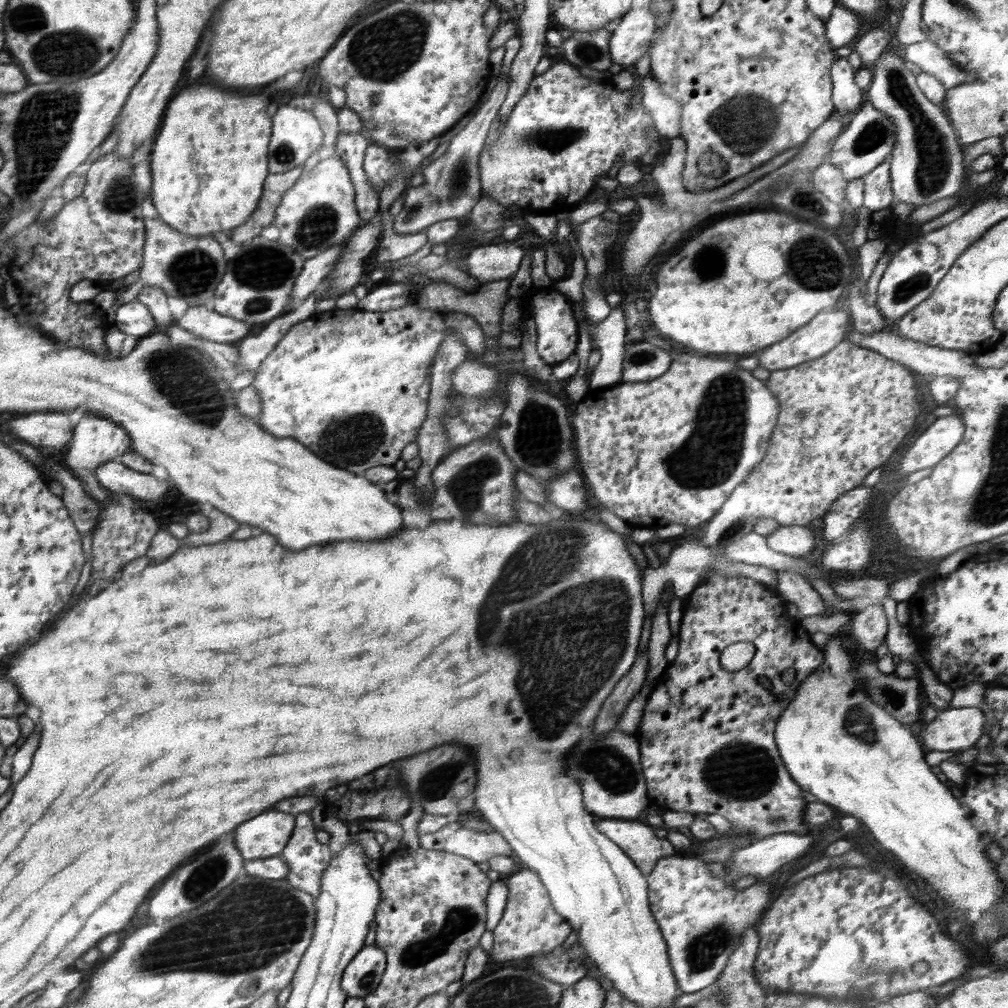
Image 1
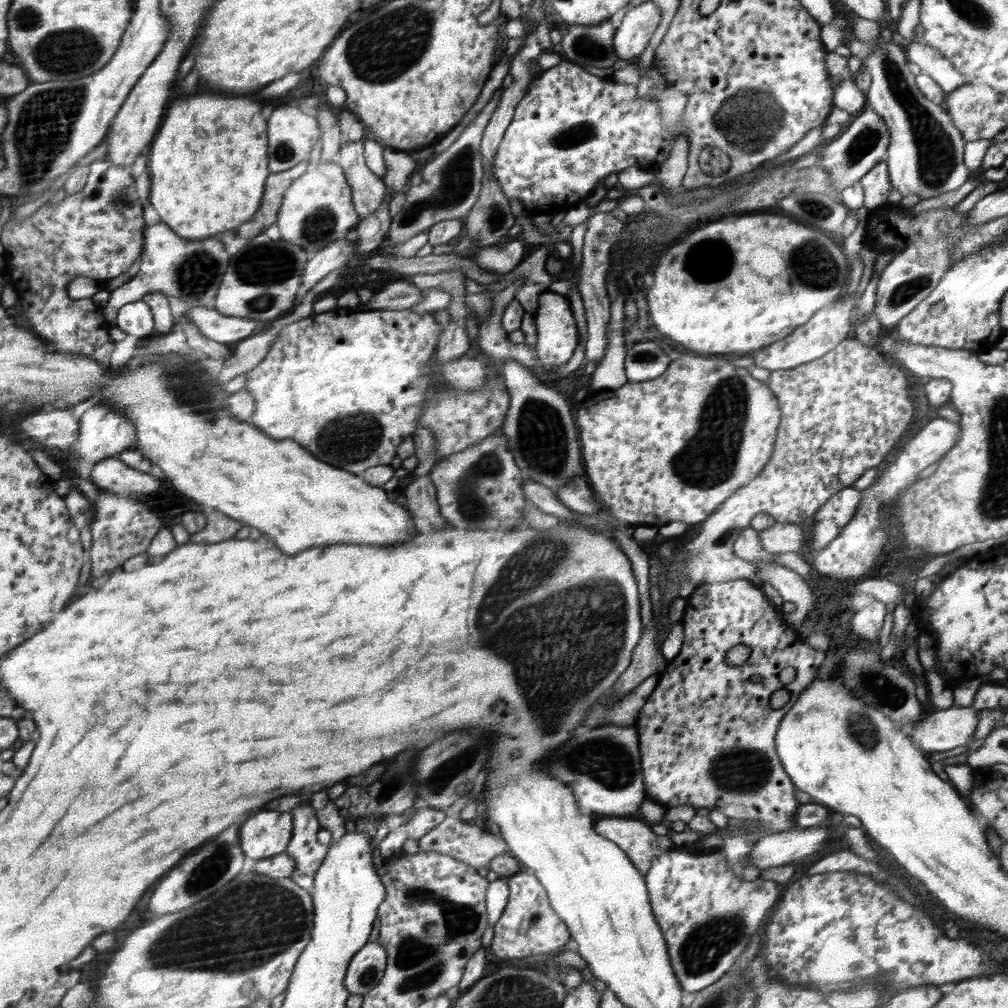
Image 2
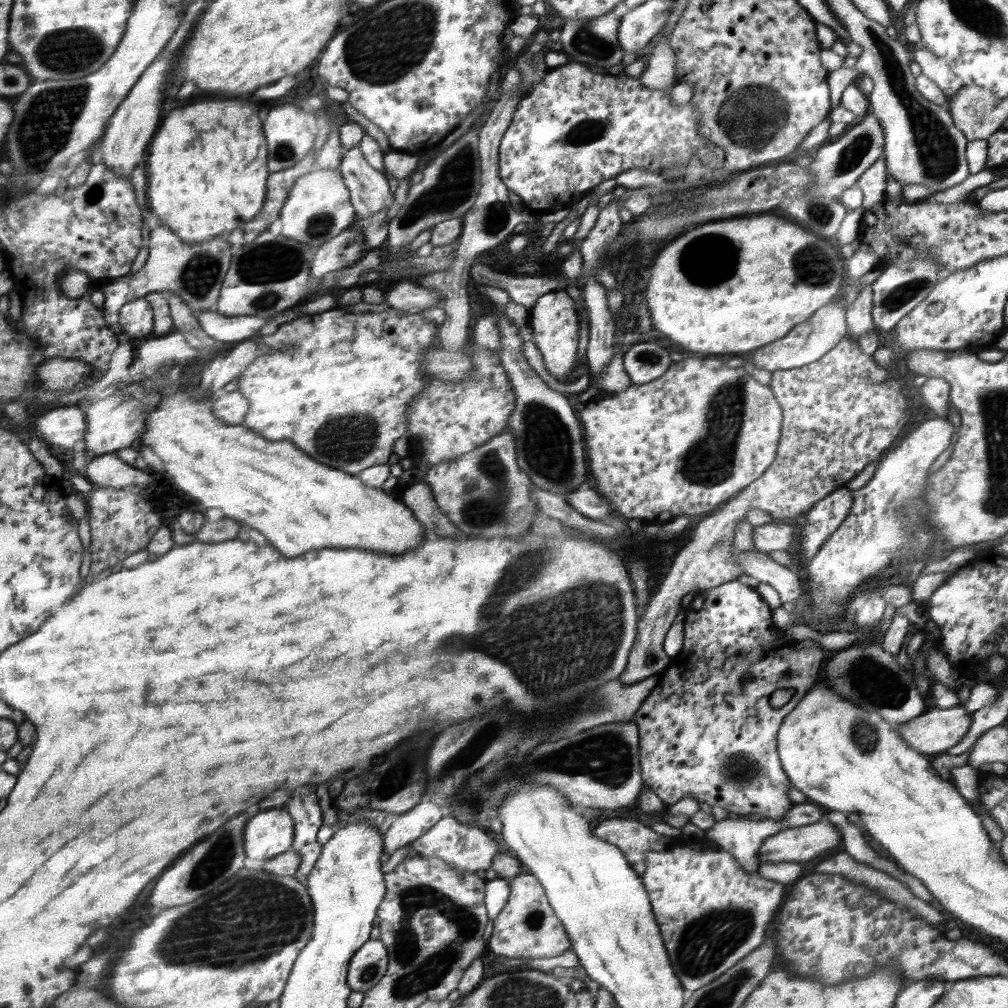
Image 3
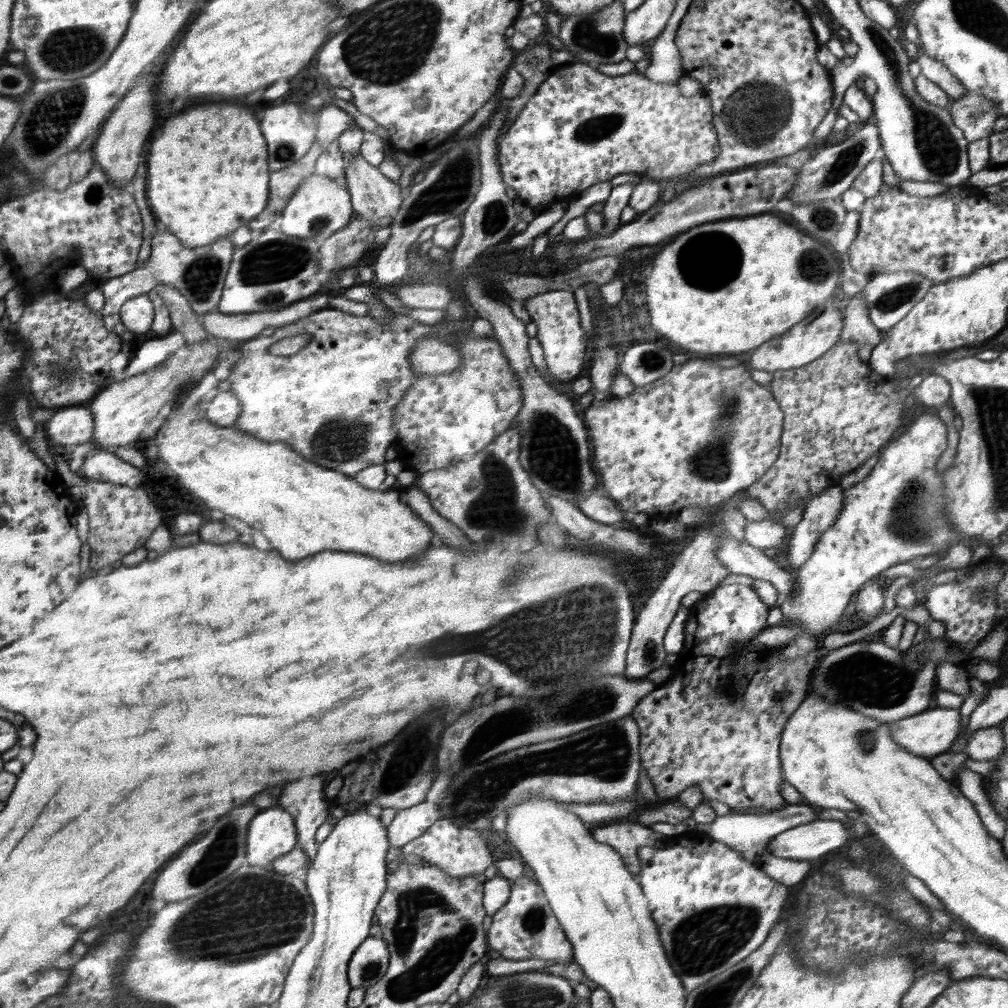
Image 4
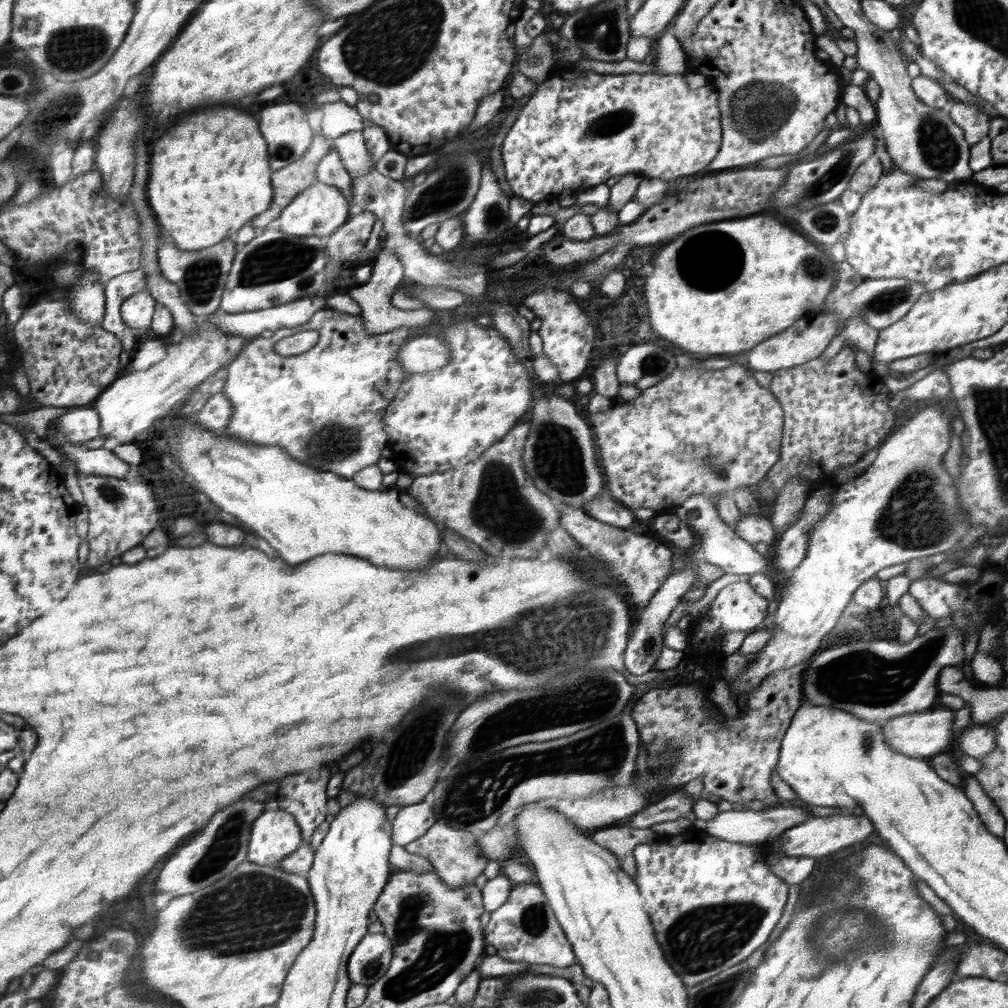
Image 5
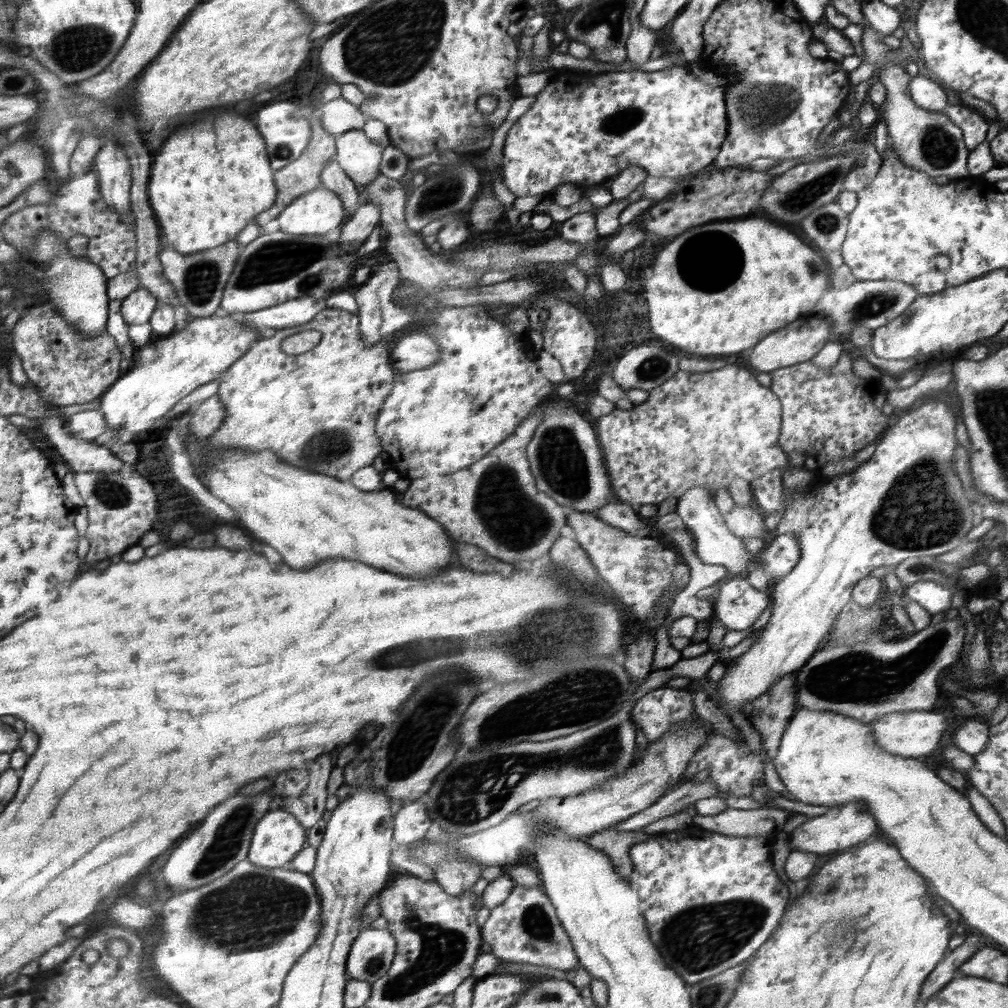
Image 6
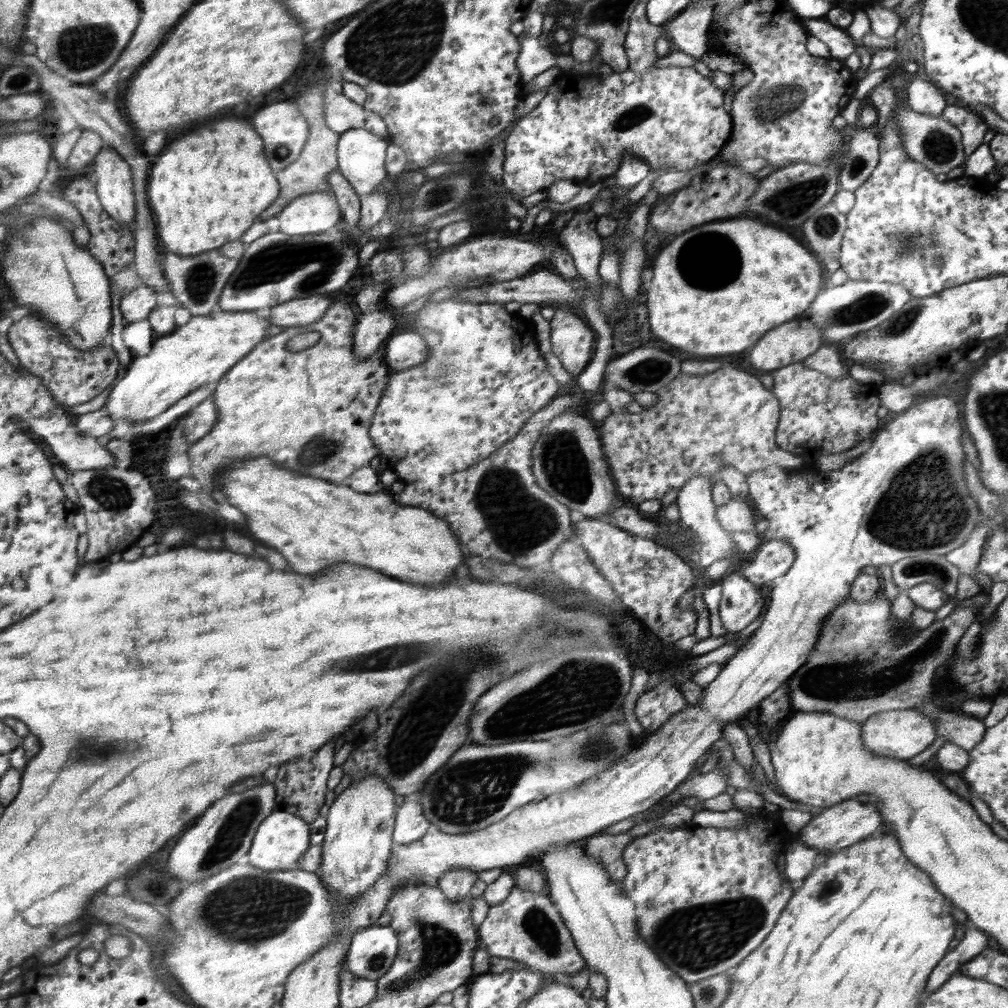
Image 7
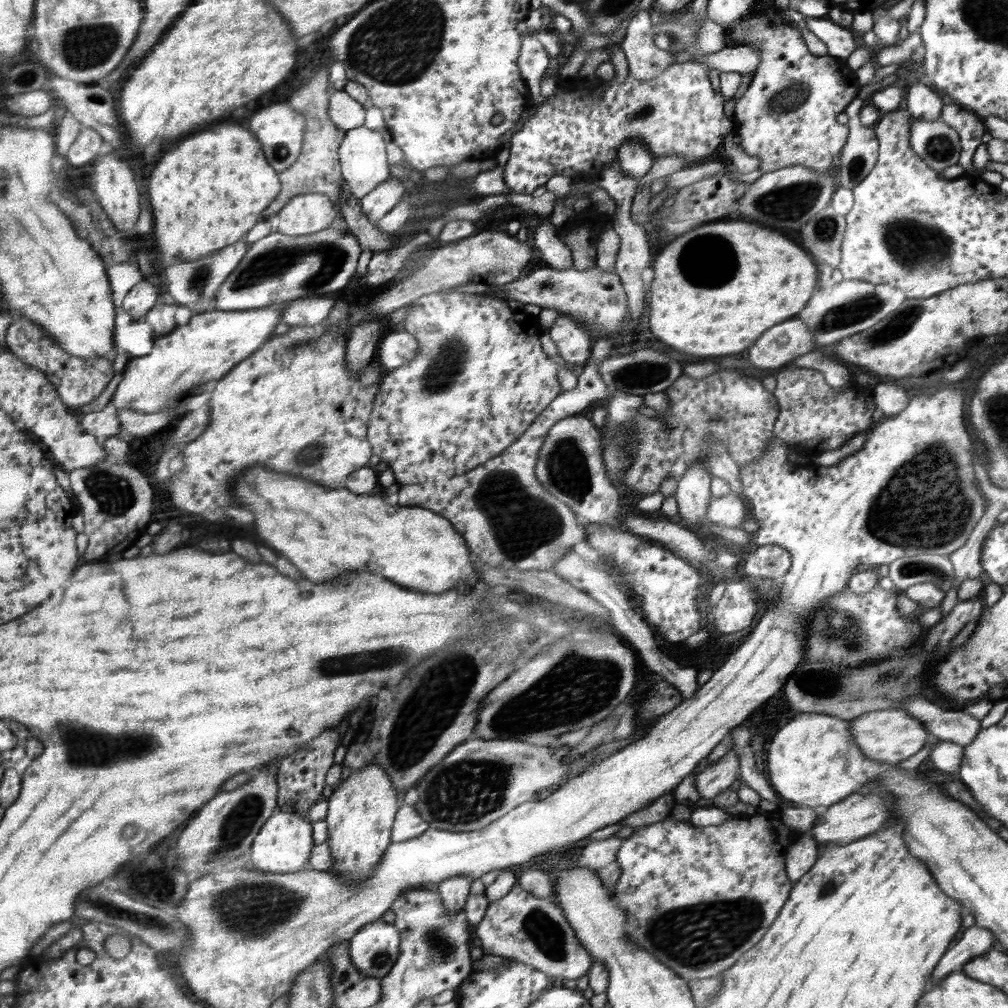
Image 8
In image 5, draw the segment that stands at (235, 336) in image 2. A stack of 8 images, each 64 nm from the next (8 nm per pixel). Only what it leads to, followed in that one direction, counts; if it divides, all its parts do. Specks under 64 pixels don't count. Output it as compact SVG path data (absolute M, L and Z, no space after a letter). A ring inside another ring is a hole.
M323 295L318 298L308 296L300 300L292 300L282 306L238 314L220 309L206 319L223 328L228 334L255 338L264 330L275 331L282 327L290 328L308 322L319 310L328 308L326 300Z

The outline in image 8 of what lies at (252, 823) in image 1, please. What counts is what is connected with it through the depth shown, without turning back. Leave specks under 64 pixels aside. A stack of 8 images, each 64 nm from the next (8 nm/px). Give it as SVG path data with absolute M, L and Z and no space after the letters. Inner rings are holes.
M277 810L255 836L249 853L257 870L264 873L293 873L306 870L315 845L314 824L311 821L294 813Z

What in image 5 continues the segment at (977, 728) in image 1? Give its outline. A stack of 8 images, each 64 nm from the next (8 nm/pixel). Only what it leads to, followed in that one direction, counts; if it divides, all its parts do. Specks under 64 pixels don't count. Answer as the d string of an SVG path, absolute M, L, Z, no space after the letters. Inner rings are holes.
M930 708L926 711L895 716L880 723L885 740L896 752L906 756L930 756L948 746L954 728L954 710Z

